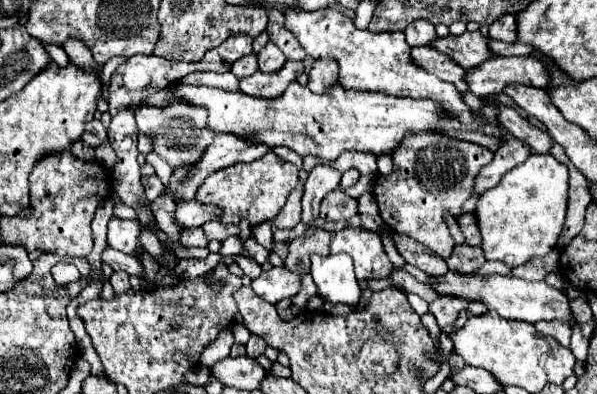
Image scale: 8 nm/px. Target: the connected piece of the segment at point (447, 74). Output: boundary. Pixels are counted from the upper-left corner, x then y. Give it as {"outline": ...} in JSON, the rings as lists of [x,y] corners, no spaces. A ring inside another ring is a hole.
{"outline":[[[419,46],[411,50],[411,58],[413,64],[421,66],[427,72],[435,72],[441,78],[451,80],[451,84],[455,84],[455,88],[459,88],[459,92],[467,92],[465,84],[461,82],[461,74],[465,74],[465,70],[461,66],[457,66],[453,60],[449,60],[445,54],[429,48],[429,46]]]}

